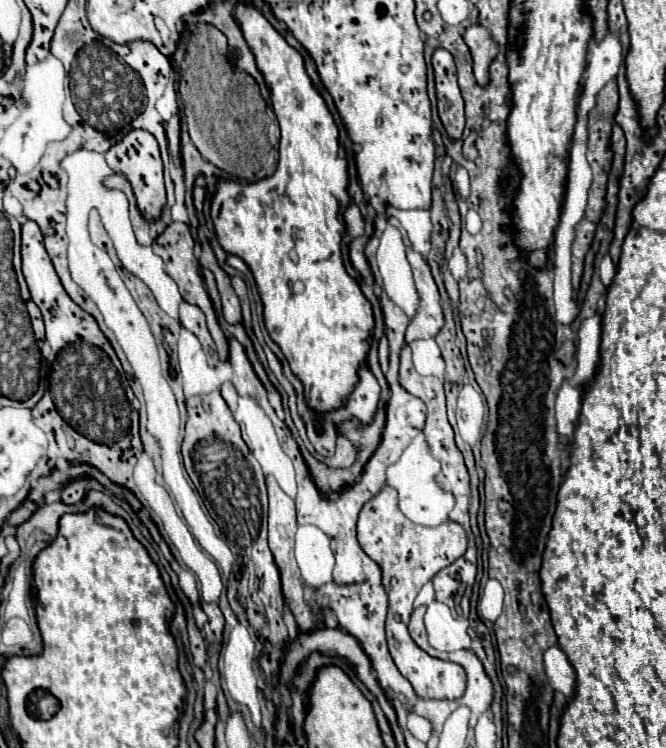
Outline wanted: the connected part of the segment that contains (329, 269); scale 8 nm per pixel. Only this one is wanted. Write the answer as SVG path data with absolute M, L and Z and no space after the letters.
M240 3L234 15L240 21L242 33L270 89L272 109L280 125L280 161L270 179L252 183L248 187L250 197L242 197L240 183L226 179L220 181L214 195L214 205L220 205L214 227L222 249L230 255L238 255L250 267L264 303L264 325L272 341L288 359L292 373L302 381L306 405L320 417L336 411L348 401L358 383L358 371L366 363L370 349L368 339L372 339L374 329L372 307L362 295L358 283L346 273L340 253L340 239L344 233L340 211L344 211L352 201L346 193L346 155L340 155L338 127L334 125L324 99L312 87L302 55L284 41L284 37L264 19L258 9Z

